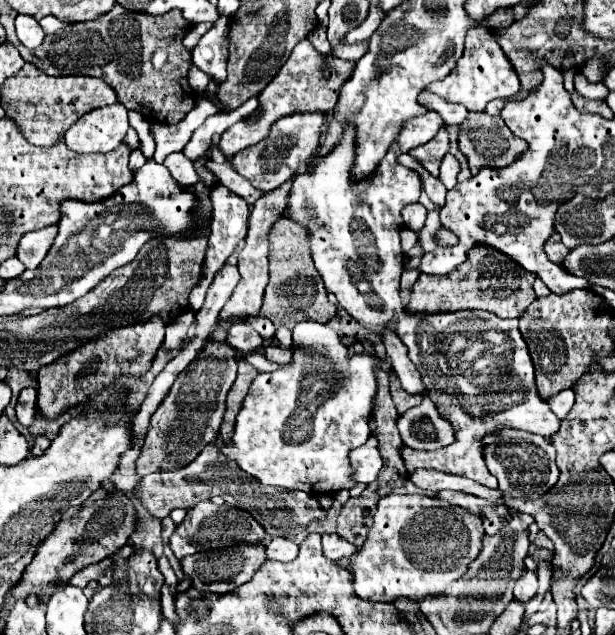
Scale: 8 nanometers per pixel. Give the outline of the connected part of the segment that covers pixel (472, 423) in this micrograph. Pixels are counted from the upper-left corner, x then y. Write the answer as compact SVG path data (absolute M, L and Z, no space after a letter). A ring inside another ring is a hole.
M438 113L426 114L409 119L404 123L400 134L390 146L388 154L380 160L378 168L374 170L374 176L370 180L364 180L364 184L352 184L350 168L354 162L354 128L344 130L342 144L326 160L320 160L314 168L308 172L296 176L294 180L294 192L290 194L290 204L286 208L286 216L306 224L310 228L310 248L314 264L318 266L318 272L324 280L324 286L328 292L332 292L338 298L338 304L364 328L370 332L396 332L396 336L402 340L402 344L408 348L408 356L414 364L418 364L418 370L422 372L422 380L430 392L430 398L438 404L440 412L454 424L458 436L456 442L450 448L440 448L436 451L414 450L404 446L401 456L404 460L408 474L412 474L418 468L432 468L438 472L458 474L466 476L470 480L476 480L478 484L484 484L488 488L498 488L498 480L486 472L486 464L482 460L482 442L480 438L494 428L518 428L528 430L534 434L540 434L544 438L550 438L560 422L552 414L546 400L538 396L536 382L534 382L534 364L528 354L528 346L518 330L518 320L500 320L494 314L482 312L482 310L458 310L458 312L408 312L400 300L400 274L404 270L404 252L400 248L400 230L402 230L402 208L406 204L418 202L420 196L420 176L416 170L406 168L398 162L398 156L404 152L410 152L416 146L422 146L430 142L436 132L444 125L444 121ZM458 320L470 320L476 322L470 324L470 336L460 336L460 348L452 348L454 336L450 336L450 328Z

